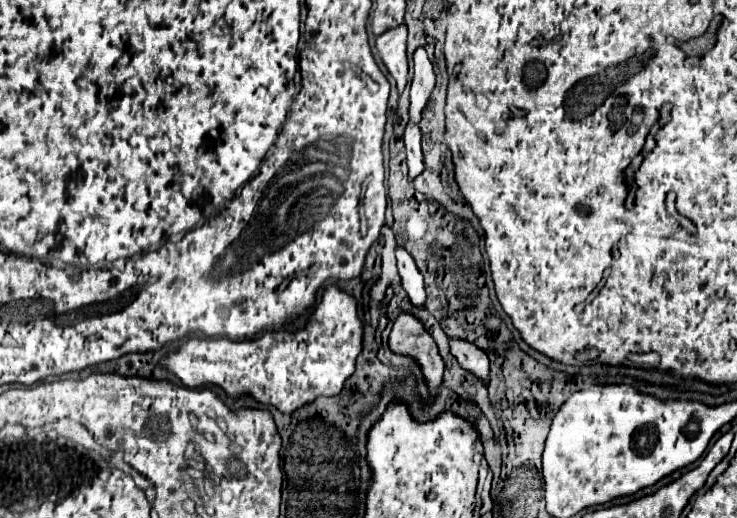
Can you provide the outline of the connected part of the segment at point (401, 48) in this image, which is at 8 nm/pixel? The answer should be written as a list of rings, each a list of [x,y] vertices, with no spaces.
[[[401,24],[399,28],[389,28],[383,32],[383,36],[377,36],[377,54],[391,72],[391,76],[397,80],[399,92],[403,92],[407,84],[407,56],[405,56],[405,44],[407,44],[407,26]]]

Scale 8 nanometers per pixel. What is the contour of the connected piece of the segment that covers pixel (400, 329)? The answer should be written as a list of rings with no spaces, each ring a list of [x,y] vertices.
[[[399,312],[389,334],[389,348],[397,354],[413,356],[423,368],[423,376],[431,388],[431,394],[437,392],[443,380],[445,364],[439,356],[433,336],[427,332],[423,322],[409,312]]]

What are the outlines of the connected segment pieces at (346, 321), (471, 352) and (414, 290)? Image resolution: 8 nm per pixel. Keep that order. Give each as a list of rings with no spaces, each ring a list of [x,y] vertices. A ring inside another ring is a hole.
[[[327,286],[303,330],[279,330],[267,332],[261,338],[243,340],[190,337],[177,352],[171,352],[161,364],[167,366],[183,382],[183,386],[197,388],[203,384],[217,384],[231,396],[253,394],[255,400],[259,400],[261,404],[277,406],[281,412],[293,412],[295,408],[315,400],[317,396],[335,396],[341,392],[345,380],[355,370],[355,358],[361,352],[361,334],[363,326],[355,310],[355,300],[349,294],[341,292],[337,286]]]
[[[451,338],[449,344],[451,344],[451,354],[459,360],[459,364],[465,370],[471,370],[483,382],[489,382],[489,358],[485,350],[459,338]]]
[[[397,246],[397,268],[401,276],[401,286],[405,288],[407,296],[415,306],[425,304],[425,286],[423,286],[423,274],[417,268],[417,262],[403,246]]]

